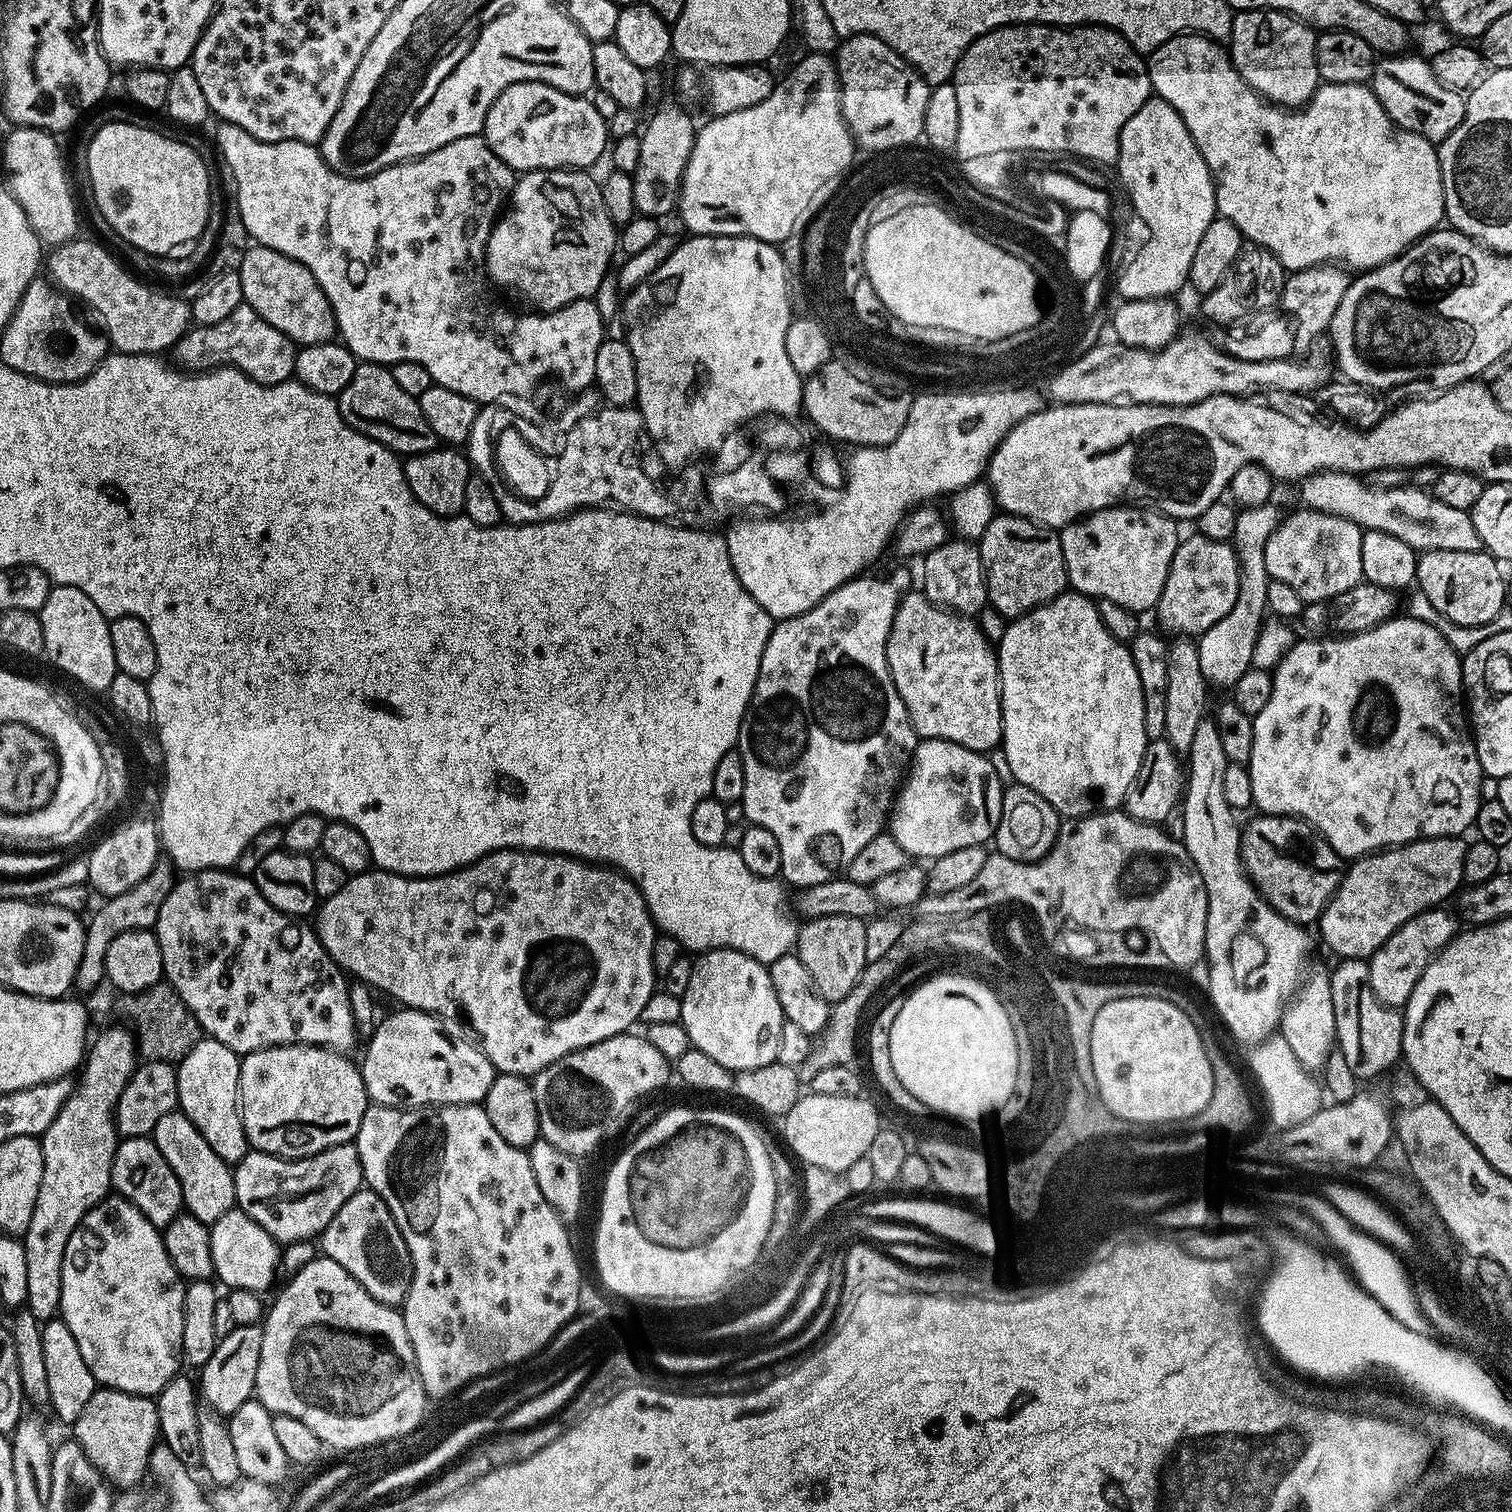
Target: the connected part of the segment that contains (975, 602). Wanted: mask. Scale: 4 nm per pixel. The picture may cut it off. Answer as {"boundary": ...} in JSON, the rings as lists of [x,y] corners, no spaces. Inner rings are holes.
{"boundary":[[[949,538],[938,550],[923,557],[924,597],[932,604],[958,612],[962,616],[975,617],[983,608],[989,607],[988,587],[984,581],[984,567],[979,547],[973,541],[963,538]]]}

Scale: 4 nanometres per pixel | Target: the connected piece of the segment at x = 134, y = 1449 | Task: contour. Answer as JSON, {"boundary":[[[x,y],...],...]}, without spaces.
{"boundary":[[[101,1387],[78,1414],[74,1439],[82,1446],[86,1458],[116,1490],[137,1487],[148,1472],[148,1459],[160,1440],[156,1401],[150,1396],[131,1396],[117,1388]]]}

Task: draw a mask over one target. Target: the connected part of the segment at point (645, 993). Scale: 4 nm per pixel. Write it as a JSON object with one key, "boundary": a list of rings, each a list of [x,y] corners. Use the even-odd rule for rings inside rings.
{"boundary":[[[504,848],[459,868],[457,872],[447,872],[445,876],[399,876],[397,872],[383,870],[359,872],[357,876],[348,877],[346,886],[342,886],[342,890],[338,890],[334,898],[326,898],[317,907],[314,927],[316,936],[332,961],[344,969],[349,977],[368,985],[377,993],[385,992],[386,995],[401,1000],[399,1003],[403,1007],[431,1012],[449,1022],[461,1020],[473,1032],[471,1035],[478,1041],[479,1048],[500,1074],[532,1078],[566,1054],[602,1042],[611,1036],[627,1033],[631,1029],[628,1027],[639,1021],[642,1006],[650,1002],[652,993],[658,988],[658,974],[652,961],[658,929],[648,912],[639,886],[629,876],[614,868],[589,864],[576,860],[573,856],[560,856],[556,852]]]}

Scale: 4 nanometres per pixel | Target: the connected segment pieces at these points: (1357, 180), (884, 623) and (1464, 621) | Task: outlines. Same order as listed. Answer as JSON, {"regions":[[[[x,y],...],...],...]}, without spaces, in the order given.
{"regions":[[[[1181,34],[1158,46],[1146,60],[1152,91],[1161,96],[1186,122],[1186,130],[1194,138],[1202,158],[1212,171],[1212,183],[1216,186],[1216,211],[1223,219],[1238,226],[1241,237],[1253,245],[1267,248],[1282,262],[1289,273],[1301,272],[1304,268],[1315,268],[1321,264],[1335,262],[1345,269],[1367,270],[1393,260],[1401,252],[1412,247],[1417,240],[1439,229],[1444,215],[1444,191],[1442,190],[1442,174],[1440,173],[1440,153],[1433,141],[1422,138],[1405,128],[1398,128],[1392,119],[1382,110],[1382,102],[1373,94],[1368,84],[1329,84],[1321,83],[1316,93],[1300,108],[1282,108],[1278,104],[1269,104],[1263,96],[1259,96],[1249,84],[1244,81],[1242,74],[1232,64],[1232,57],[1227,47],[1217,41],[1210,40],[1199,34]]],[[[904,568],[898,569],[893,576],[888,576],[885,580],[879,580],[878,577],[872,575],[857,576],[848,584],[843,584],[841,588],[831,592],[822,602],[818,602],[818,606],[814,606],[806,614],[779,621],[773,627],[770,638],[766,642],[766,650],[762,650],[762,666],[758,674],[758,682],[754,686],[752,701],[748,704],[748,713],[745,714],[744,721],[740,723],[738,751],[742,758],[742,766],[746,770],[746,790],[742,801],[745,821],[749,825],[762,826],[770,830],[770,834],[774,834],[778,847],[782,849],[780,876],[789,885],[792,883],[797,890],[837,879],[847,869],[848,864],[854,862],[858,850],[862,850],[862,846],[866,846],[870,838],[874,838],[882,831],[889,819],[894,797],[897,795],[902,777],[909,767],[918,743],[906,706],[892,681],[886,658],[886,642],[890,638],[896,607],[899,606],[904,593],[913,587],[912,576]]],[[[1430,549],[1421,551],[1416,562],[1418,591],[1430,598],[1440,613],[1458,626],[1482,626],[1506,606],[1504,572],[1496,557],[1486,551],[1466,553],[1463,550]]]]}

